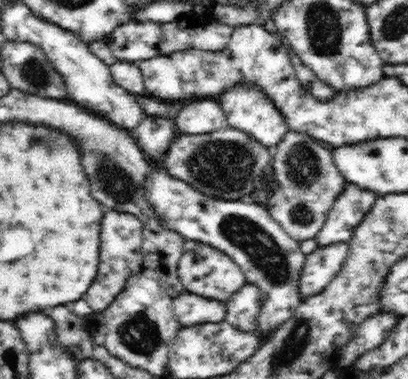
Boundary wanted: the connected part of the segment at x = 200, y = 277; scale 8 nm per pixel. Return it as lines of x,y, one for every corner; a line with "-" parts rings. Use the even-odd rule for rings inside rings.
185,240
177,271
185,291
221,302
247,284
244,272
230,256
204,242

